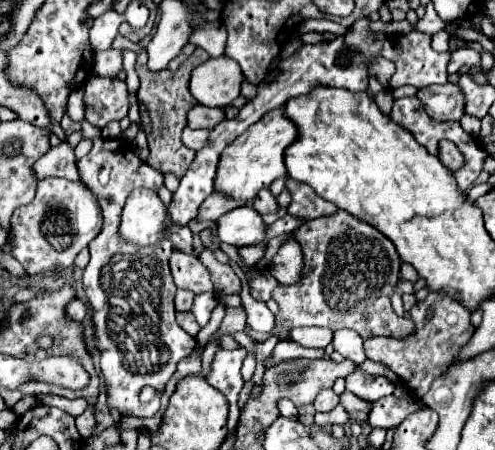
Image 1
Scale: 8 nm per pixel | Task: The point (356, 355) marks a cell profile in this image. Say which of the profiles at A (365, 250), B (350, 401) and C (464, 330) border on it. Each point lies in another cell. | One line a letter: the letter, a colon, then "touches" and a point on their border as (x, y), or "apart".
A: touches (352, 330)
B: apart
C: touches (364, 349)

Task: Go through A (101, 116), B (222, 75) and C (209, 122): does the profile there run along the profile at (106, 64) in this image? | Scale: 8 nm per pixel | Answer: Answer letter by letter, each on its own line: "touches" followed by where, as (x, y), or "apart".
A: touches (106, 76)
B: apart
C: apart

